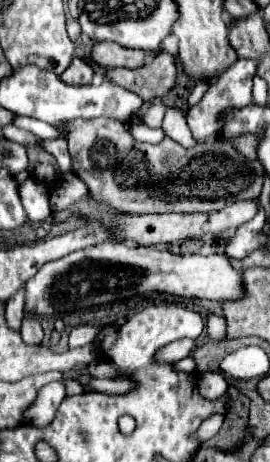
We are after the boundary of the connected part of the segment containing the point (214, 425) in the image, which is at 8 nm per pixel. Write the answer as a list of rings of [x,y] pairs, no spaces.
[[[214,414],[214,416],[210,416],[210,418],[206,418],[202,424],[200,424],[200,428],[196,430],[196,438],[204,444],[206,440],[210,440],[212,436],[216,436],[218,434],[218,430],[220,430],[220,426],[222,426],[222,422],[224,422],[224,416],[220,416],[220,414]]]

